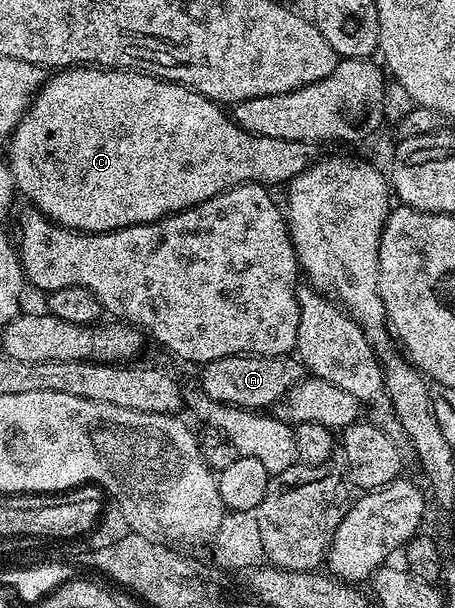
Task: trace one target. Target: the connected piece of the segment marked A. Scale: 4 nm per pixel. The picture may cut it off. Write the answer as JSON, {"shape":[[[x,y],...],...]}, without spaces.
{"shape":[[[230,355],[212,363],[202,364],[200,371],[203,372],[199,375],[198,386],[210,399],[244,409],[274,408],[287,398],[288,391],[296,387],[305,375],[298,358],[285,355]]]}

